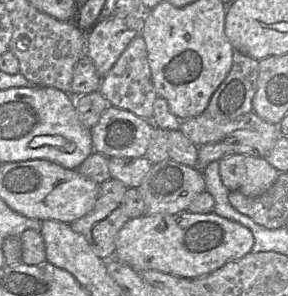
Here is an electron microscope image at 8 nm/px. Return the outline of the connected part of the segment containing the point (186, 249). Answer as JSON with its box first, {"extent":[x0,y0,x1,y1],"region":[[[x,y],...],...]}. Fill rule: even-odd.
{"extent":[113,211,254,279],"region":[[[184,211],[173,215],[157,214],[130,219],[118,232],[115,244],[113,259],[130,266],[136,272],[156,270],[181,278],[196,279],[212,273],[227,262],[240,259],[250,253],[254,238],[248,228],[220,217],[214,212],[196,214]]]}

